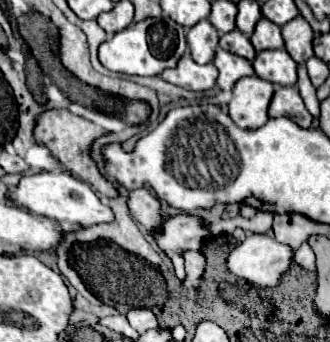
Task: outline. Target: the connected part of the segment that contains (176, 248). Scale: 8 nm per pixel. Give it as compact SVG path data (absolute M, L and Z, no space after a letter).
M178 214L174 218L166 218L162 234L152 234L152 236L156 238L158 246L172 258L176 268L176 278L184 282L186 272L184 272L182 252L192 248L202 248L202 242L212 234L204 218L192 214Z

